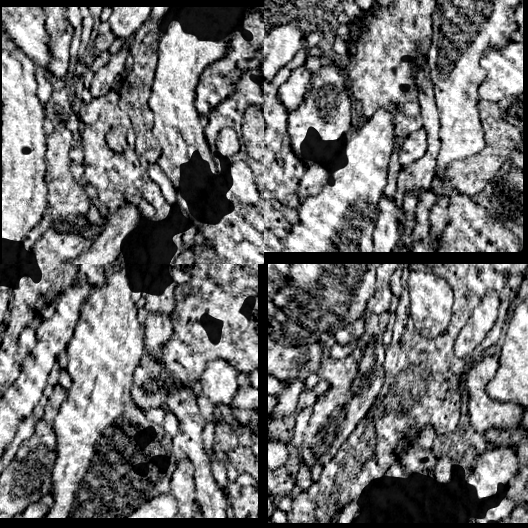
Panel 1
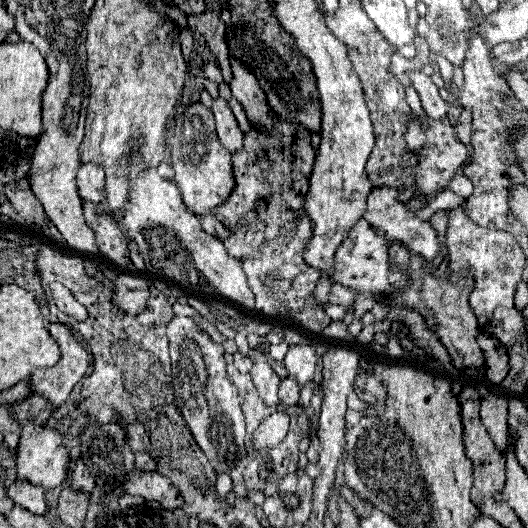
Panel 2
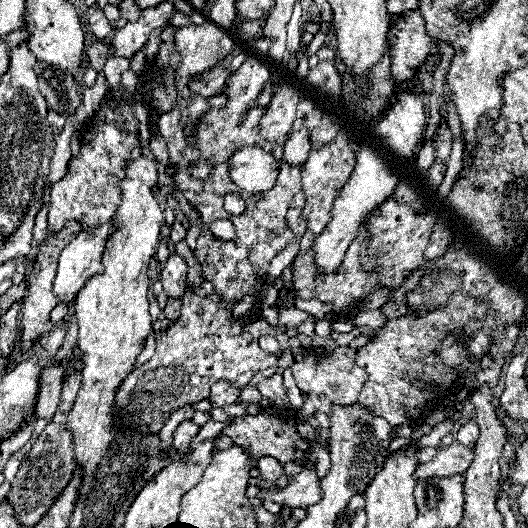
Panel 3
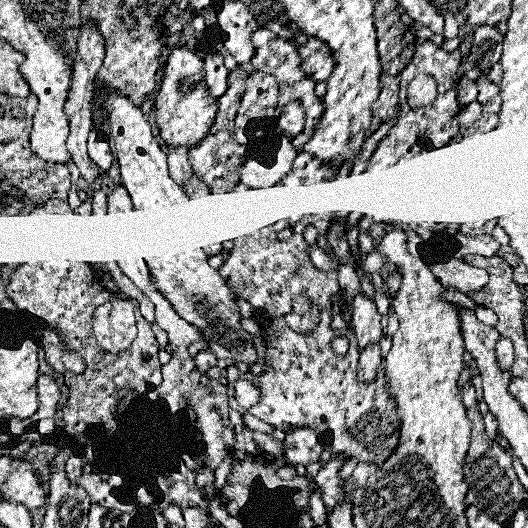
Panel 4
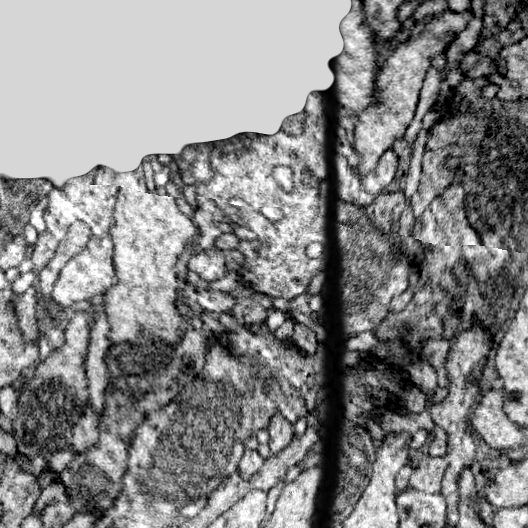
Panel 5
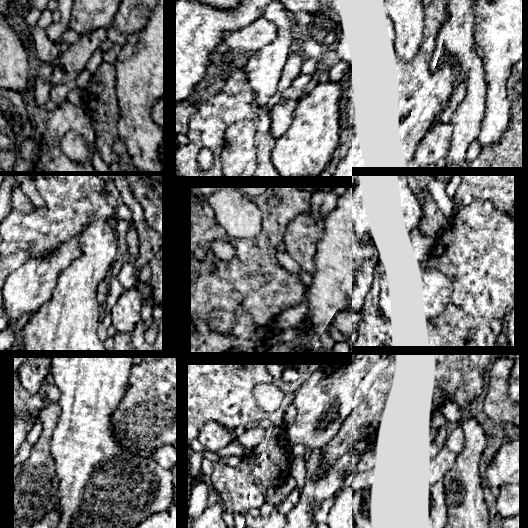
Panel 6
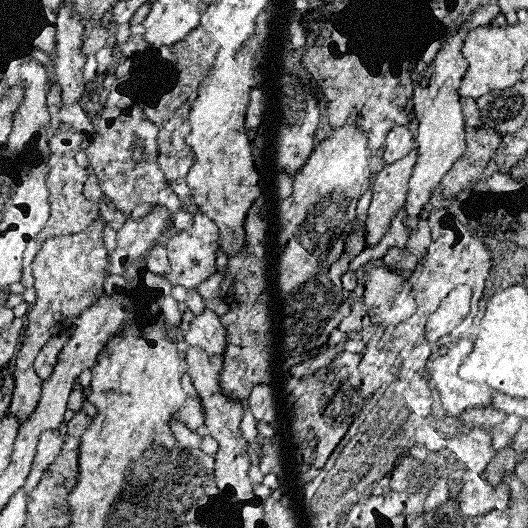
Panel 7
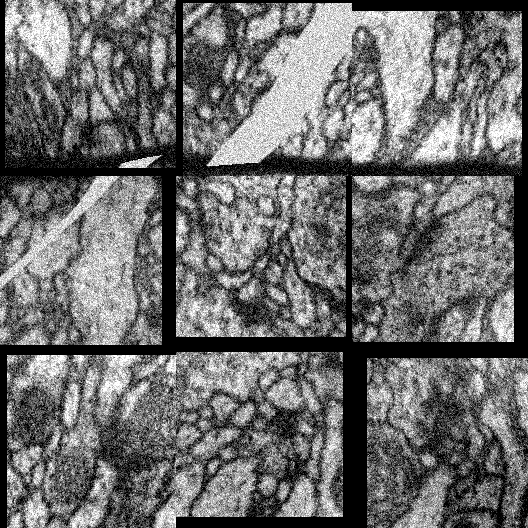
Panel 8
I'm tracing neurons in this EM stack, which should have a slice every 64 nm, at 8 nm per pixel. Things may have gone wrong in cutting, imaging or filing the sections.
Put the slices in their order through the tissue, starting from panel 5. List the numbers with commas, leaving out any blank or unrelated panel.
5, 8, 3, 6, 4, 1, 7, 2

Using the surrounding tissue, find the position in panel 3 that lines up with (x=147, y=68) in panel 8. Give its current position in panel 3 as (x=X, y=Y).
(x=163, y=77)

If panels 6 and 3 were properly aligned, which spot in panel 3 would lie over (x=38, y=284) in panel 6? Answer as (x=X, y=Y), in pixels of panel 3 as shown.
(x=91, y=256)

